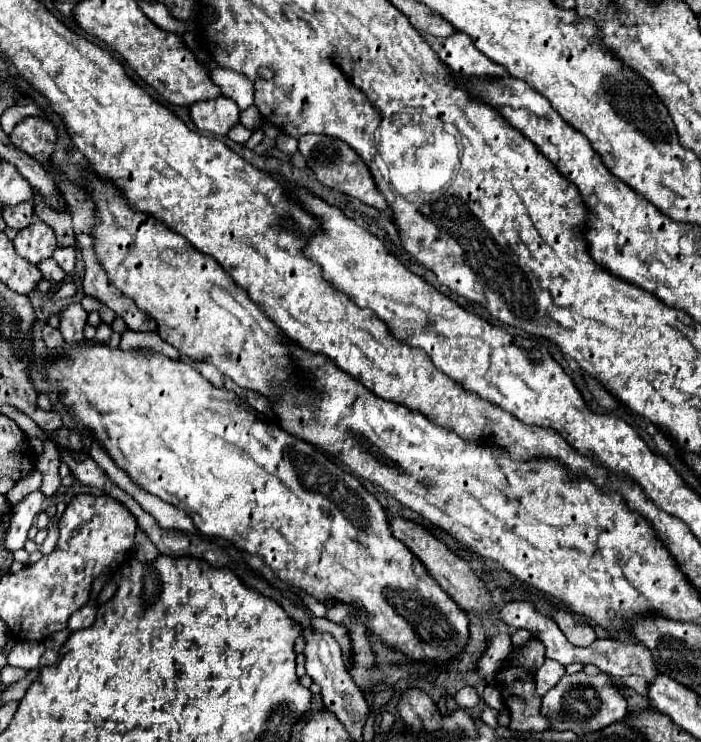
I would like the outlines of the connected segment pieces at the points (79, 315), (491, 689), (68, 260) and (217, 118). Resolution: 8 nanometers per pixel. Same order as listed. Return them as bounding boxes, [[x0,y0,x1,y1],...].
[[61,304,87,344],[482,685,504,711],[53,248,75,272],[189,96,239,136]]

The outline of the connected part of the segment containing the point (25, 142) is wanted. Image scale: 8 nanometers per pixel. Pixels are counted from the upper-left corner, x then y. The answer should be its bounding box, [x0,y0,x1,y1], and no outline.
[11,116,57,164]

